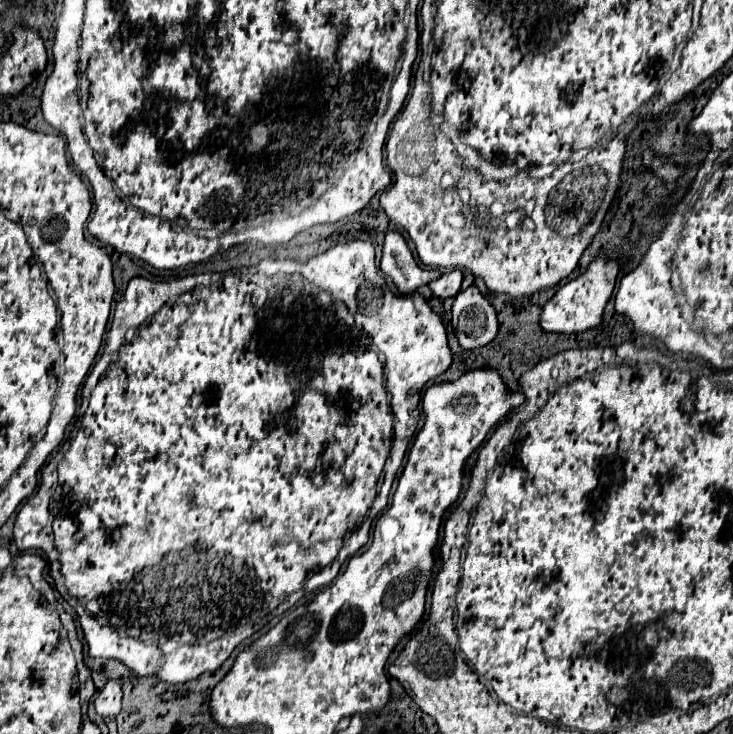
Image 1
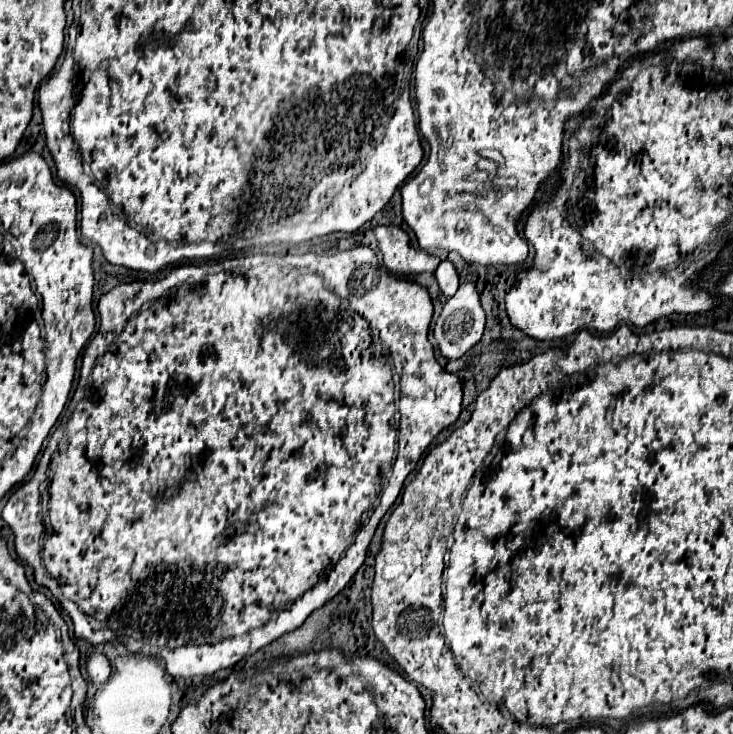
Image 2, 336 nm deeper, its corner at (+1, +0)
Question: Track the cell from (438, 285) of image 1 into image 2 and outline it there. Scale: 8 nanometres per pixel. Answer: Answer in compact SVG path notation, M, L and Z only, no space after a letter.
M443 260L439 264L439 268L435 270L435 276L437 276L437 282L439 282L441 292L451 298L457 292L457 288L459 288L459 276L457 276L455 266L449 260Z

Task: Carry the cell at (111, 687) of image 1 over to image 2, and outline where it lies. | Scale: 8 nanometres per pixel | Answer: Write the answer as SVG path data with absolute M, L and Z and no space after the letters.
M93 654L87 660L87 674L95 686L101 686L111 676L111 664L103 654Z

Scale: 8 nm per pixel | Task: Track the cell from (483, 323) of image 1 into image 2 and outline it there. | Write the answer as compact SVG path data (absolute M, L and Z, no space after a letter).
M465 282L459 286L459 292L453 298L449 298L449 302L443 306L433 328L433 336L437 340L441 356L455 360L461 358L469 348L473 348L481 340L483 328L485 328L485 312L479 304L479 294L471 282Z

